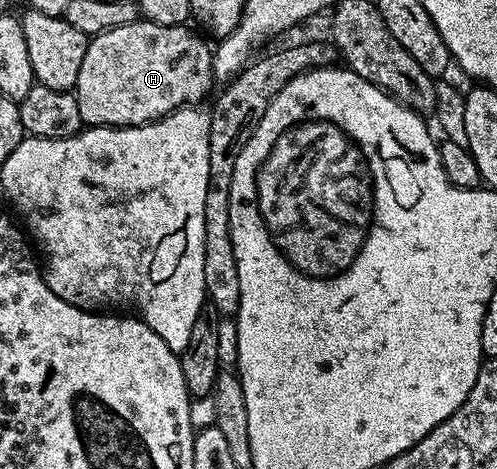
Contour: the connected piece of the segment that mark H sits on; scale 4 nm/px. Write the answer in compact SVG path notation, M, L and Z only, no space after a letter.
M141 18L128 26L116 26L116 30L89 37L84 63L72 89L83 125L131 128L151 124L178 108L201 105L210 87L216 84L214 53L205 42L186 24L156 26Z

